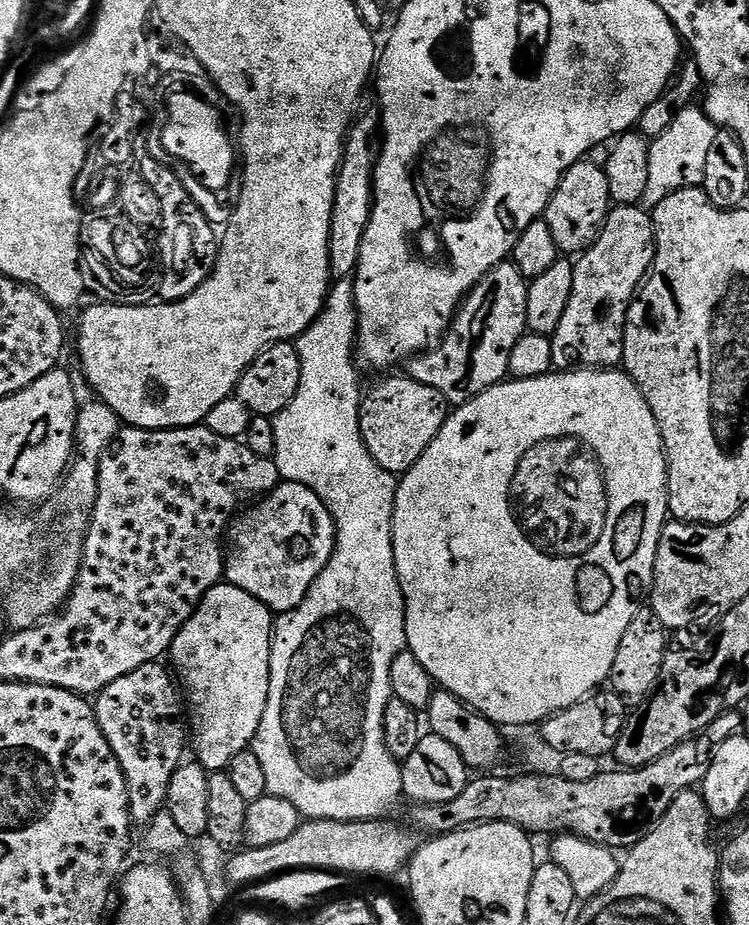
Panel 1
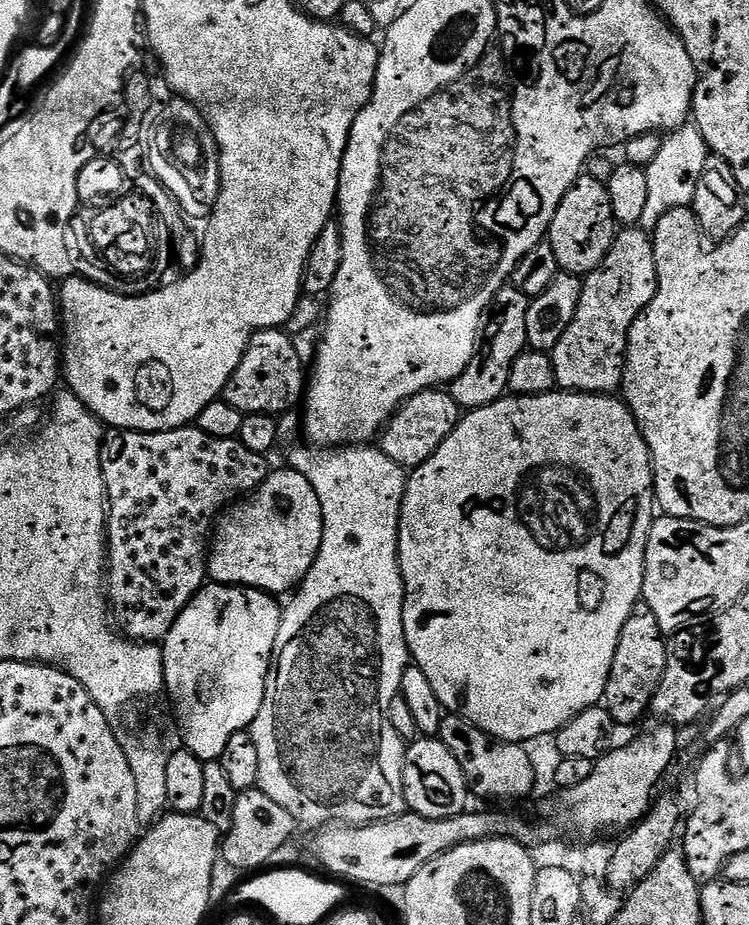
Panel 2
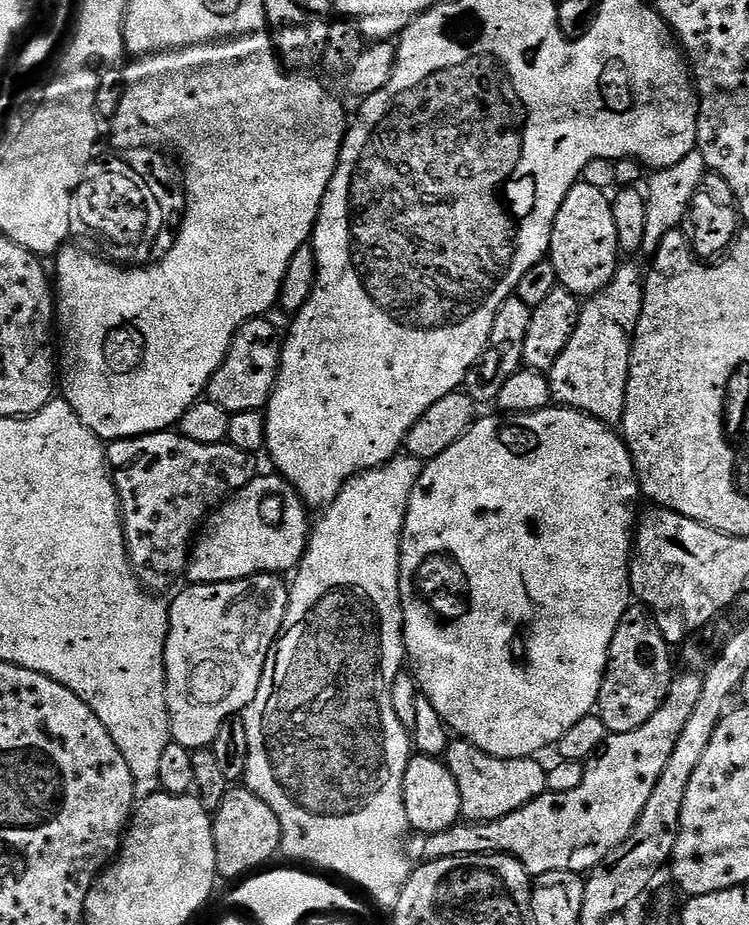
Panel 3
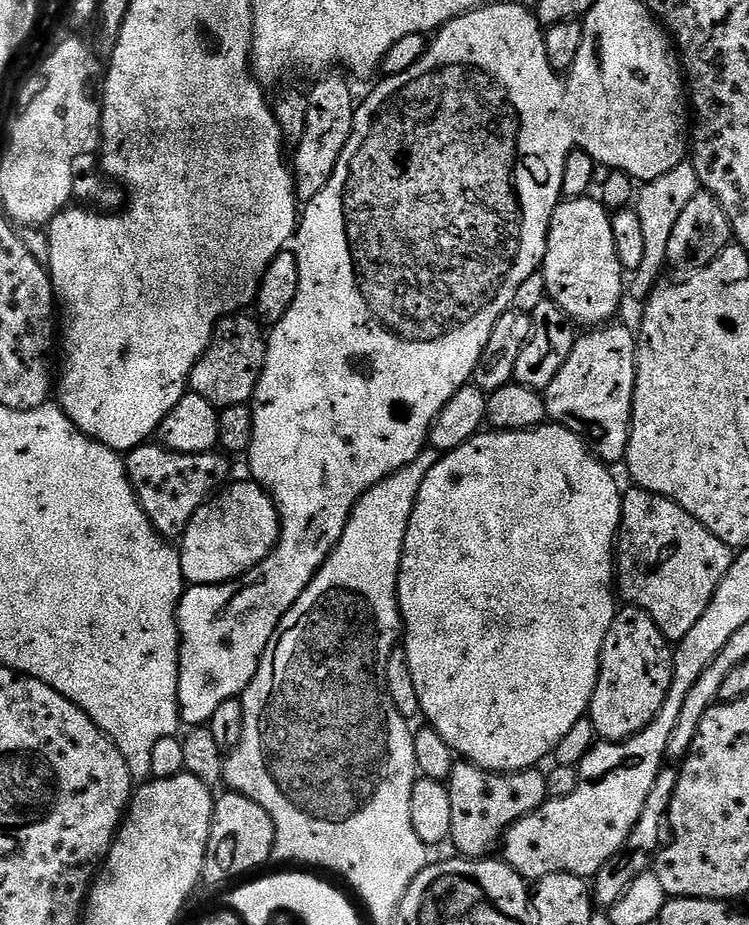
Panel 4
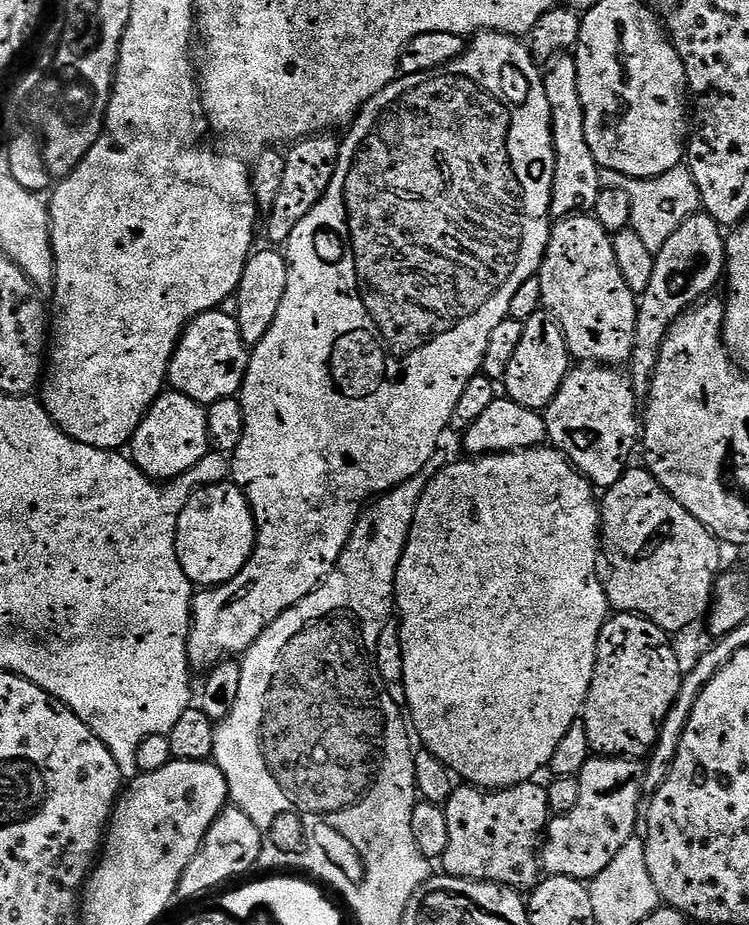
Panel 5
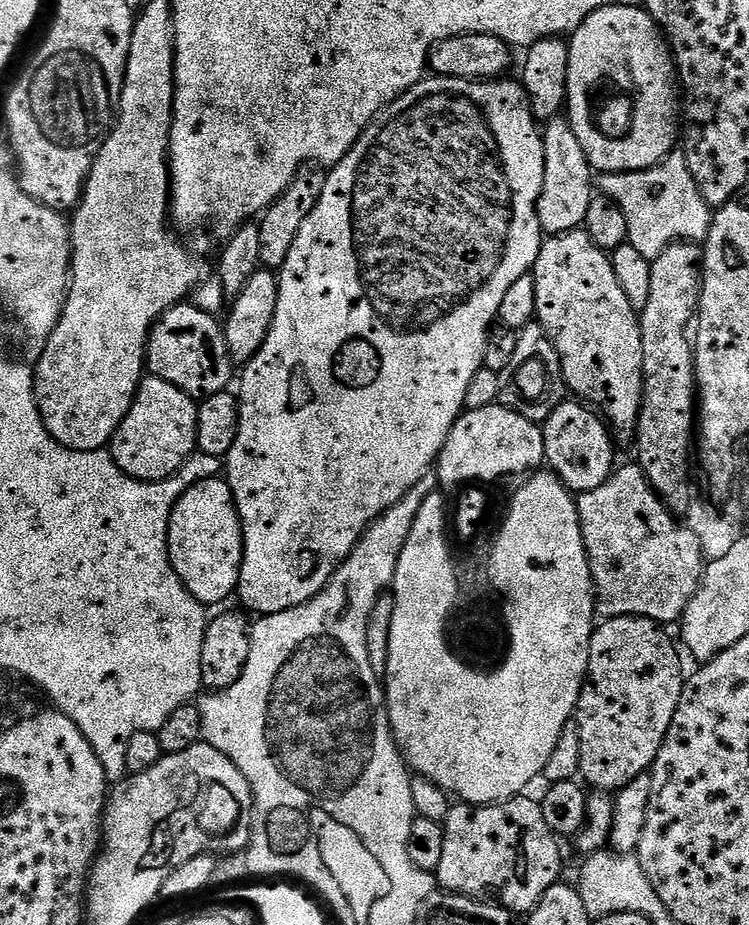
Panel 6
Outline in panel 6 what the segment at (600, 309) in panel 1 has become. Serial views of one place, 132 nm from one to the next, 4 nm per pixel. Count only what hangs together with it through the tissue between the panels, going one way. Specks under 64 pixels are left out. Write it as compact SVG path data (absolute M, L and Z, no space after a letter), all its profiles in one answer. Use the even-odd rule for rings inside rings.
M568 398L558 405L548 420L543 421L542 427L547 467L556 473L569 492L579 494L598 490L598 486L602 486L602 482L612 476L618 464L618 444L611 427L599 411L593 410L587 403Z

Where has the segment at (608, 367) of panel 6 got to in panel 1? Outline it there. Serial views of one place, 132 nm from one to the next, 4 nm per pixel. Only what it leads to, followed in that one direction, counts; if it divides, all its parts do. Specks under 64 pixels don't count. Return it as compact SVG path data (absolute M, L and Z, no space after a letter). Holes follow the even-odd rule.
M585 158L570 166L542 217L550 226L550 234L554 234L554 242L564 254L579 254L591 246L610 211L606 174L599 163L591 164L590 161Z

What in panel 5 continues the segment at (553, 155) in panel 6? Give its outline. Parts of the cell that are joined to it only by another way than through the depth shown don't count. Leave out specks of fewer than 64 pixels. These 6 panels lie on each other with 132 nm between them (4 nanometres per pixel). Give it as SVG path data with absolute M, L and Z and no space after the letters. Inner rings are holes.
M565 54L556 56L543 69L546 98L550 102L552 111L552 141L556 151L554 162L554 186L552 187L551 215L556 218L588 214L595 209L598 194L602 187L602 169L597 164L590 142L586 142L586 122L584 121L584 103L578 94L578 66L575 55Z

